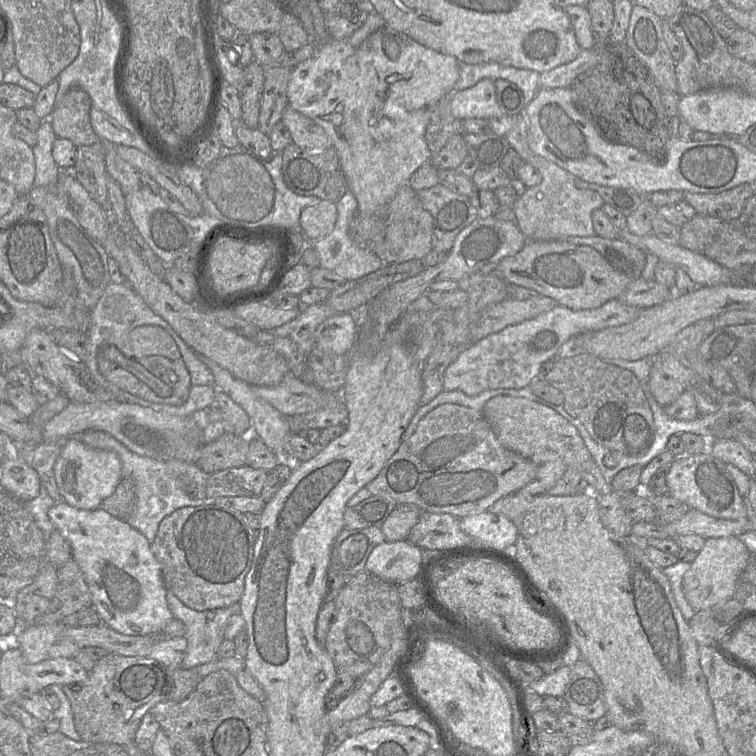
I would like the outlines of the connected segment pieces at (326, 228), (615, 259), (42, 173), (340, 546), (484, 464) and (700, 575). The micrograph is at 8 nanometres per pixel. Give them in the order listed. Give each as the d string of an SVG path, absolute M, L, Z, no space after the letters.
M321 200L319 203L306 206L300 213L300 226L306 240L317 240L327 236L337 220L336 203Z
M594 235L589 237L568 236L562 240L594 248L610 266L632 281L641 277L646 265L646 253L620 238L608 239Z
M43 120L35 133L37 144L32 148L35 159L34 186L55 185L60 176L60 170L76 178L75 166L60 168L53 158L53 144L57 136L50 120Z
M379 527L344 528L333 544L331 569L341 571L347 578L366 571L365 564L371 551L385 541L385 536Z
M446 403L437 406L421 419L411 437L402 441L378 476L365 487L372 495L391 498L397 504L414 504L424 512L464 518L488 510L500 498L516 493L534 481L538 467L500 443L483 411Z
M737 536L706 539L682 580L685 598L691 607L698 612L734 597L737 581L747 565L750 554Z

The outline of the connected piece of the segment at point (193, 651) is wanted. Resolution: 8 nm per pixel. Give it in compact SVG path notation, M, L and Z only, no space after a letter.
M167 590L166 600L175 619L181 620L186 632L187 648L180 667L194 667L217 659L217 650L224 641L229 618L239 613L239 604L224 608L196 611L185 606L177 596Z

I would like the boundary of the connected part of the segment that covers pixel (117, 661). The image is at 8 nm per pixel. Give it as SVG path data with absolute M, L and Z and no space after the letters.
M108 653L88 672L82 684L63 686L62 691L70 702L74 725L81 740L120 746L135 742L143 716L157 703L170 700L172 671L148 657Z

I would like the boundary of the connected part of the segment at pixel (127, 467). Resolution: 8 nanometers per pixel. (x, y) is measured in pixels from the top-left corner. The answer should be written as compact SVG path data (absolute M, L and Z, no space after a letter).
M87 430L73 437L90 448L112 451L118 455L122 464L122 478L131 478L135 483L136 491L135 508L125 520L130 526L141 532L150 544L156 537L160 522L166 516L177 509L202 506L209 501L206 496L206 486L210 474L204 472L195 463L177 459L160 461L140 456L109 433L100 430Z

